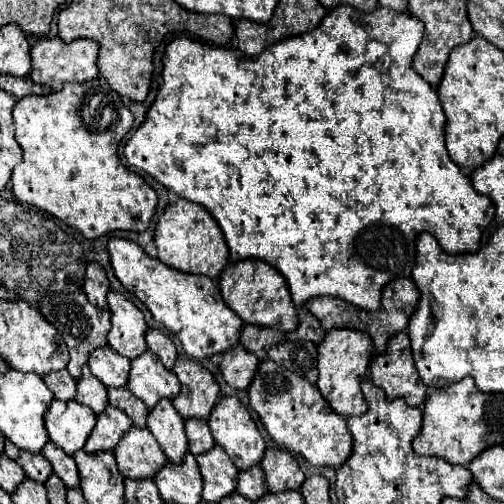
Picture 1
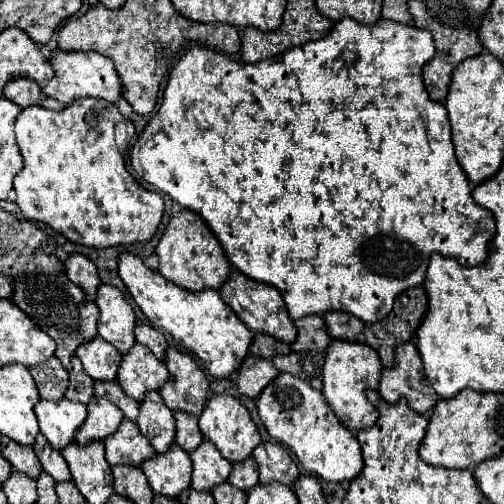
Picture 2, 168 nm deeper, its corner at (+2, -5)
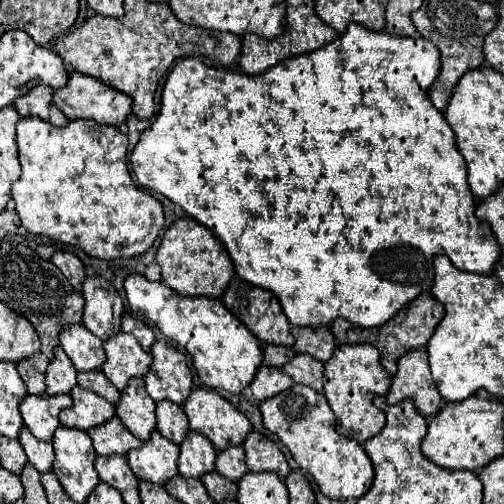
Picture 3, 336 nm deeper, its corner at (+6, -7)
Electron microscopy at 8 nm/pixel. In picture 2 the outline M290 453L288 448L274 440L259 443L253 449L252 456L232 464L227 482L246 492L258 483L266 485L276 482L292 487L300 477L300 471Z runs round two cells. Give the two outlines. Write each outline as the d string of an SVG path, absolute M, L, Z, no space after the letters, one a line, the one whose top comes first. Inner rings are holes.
M274 440L257 444L252 456L257 464L259 482L262 485L276 482L292 487L293 482L300 477L300 471L290 453L288 448Z
M253 456L243 461L232 464L232 469L227 482L237 489L249 491L259 482L258 467Z

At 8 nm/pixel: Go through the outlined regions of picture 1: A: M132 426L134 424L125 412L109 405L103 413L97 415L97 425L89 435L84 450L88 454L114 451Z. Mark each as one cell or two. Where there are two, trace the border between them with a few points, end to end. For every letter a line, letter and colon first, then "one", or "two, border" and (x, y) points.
A: one

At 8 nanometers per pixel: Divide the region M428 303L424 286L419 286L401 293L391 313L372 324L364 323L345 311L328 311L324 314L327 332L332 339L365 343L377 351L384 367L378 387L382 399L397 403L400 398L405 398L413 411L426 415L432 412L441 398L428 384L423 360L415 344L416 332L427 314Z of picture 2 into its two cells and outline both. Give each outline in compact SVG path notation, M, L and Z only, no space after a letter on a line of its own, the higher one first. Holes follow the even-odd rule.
M424 286L412 287L397 297L393 310L381 321L367 324L345 311L328 311L324 314L324 320L332 339L365 343L377 351L384 368L392 368L395 365L395 353L399 344L415 341L417 329L427 314L428 303Z
M415 341L399 344L395 353L395 365L384 368L380 380L378 390L382 399L397 403L400 398L405 398L416 413L429 415L441 398L428 384Z

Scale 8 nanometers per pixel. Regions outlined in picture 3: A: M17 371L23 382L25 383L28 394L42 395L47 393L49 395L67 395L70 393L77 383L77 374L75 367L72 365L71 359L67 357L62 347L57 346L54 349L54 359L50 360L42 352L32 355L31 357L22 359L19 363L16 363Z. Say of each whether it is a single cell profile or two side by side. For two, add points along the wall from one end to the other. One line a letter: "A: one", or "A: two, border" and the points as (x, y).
A: two, border (50, 360), (45, 371), (46, 391)

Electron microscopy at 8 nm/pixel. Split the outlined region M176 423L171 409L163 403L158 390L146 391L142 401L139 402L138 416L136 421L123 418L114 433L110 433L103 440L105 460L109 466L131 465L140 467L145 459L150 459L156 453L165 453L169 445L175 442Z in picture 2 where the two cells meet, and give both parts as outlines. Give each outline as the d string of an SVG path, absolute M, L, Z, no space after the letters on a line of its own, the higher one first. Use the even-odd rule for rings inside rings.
M158 390L146 391L139 402L135 424L156 453L165 453L169 445L175 442L176 423L173 412L163 403Z
M123 418L114 433L103 440L105 460L109 466L131 465L140 467L145 459L156 455L155 449L130 419Z

